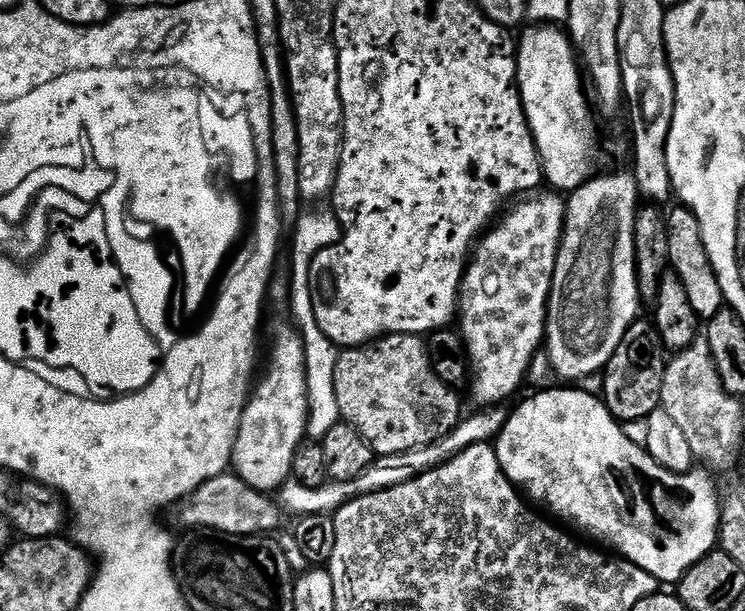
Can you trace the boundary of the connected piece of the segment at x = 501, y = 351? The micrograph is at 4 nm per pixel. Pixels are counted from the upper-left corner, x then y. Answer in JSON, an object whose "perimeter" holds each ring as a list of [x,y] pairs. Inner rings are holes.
{"perimeter":[[[532,256],[532,258],[526,260],[524,268],[522,268],[522,270],[514,270],[514,272],[510,274],[510,278],[502,278],[502,276],[464,276],[460,279],[460,294],[458,297],[458,321],[460,320],[460,328],[458,327],[458,335],[464,342],[465,352],[468,353],[470,384],[472,380],[472,396],[480,403],[477,404],[480,406],[499,405],[501,402],[504,402],[500,400],[506,399],[507,396],[523,382],[524,371],[527,370],[528,363],[531,362],[532,355],[535,354],[536,348],[538,352],[544,338],[544,319],[546,318],[546,314],[542,314],[542,304],[548,304],[548,291],[546,290],[546,286],[550,286],[550,284],[530,284],[530,278],[532,278],[532,276],[542,276],[542,272],[544,272],[544,276],[552,276],[552,272],[550,271],[550,258],[544,256],[542,260],[536,260],[536,258]]]}

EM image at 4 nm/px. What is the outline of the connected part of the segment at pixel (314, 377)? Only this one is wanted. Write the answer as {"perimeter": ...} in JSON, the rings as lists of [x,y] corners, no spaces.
{"perimeter":[[[327,207],[320,208],[317,212],[308,212],[308,210],[301,211],[300,217],[298,218],[298,222],[296,223],[295,228],[291,229],[290,236],[292,236],[292,284],[290,280],[290,287],[286,292],[286,304],[289,304],[292,307],[292,316],[291,319],[294,321],[294,327],[297,332],[300,334],[300,341],[302,342],[302,346],[304,347],[304,365],[306,366],[306,394],[308,395],[308,417],[306,418],[306,426],[304,427],[304,431],[306,433],[307,439],[312,442],[318,442],[322,437],[326,434],[326,430],[330,430],[330,426],[334,426],[340,420],[340,411],[338,410],[338,398],[334,398],[334,362],[336,361],[336,354],[338,351],[337,345],[333,344],[330,338],[326,338],[326,334],[322,334],[322,326],[318,326],[318,322],[314,318],[314,295],[312,296],[312,292],[308,289],[308,276],[310,277],[310,269],[312,267],[312,259],[314,258],[314,254],[318,250],[322,250],[323,248],[329,248],[330,245],[336,243],[337,240],[340,239],[341,227],[339,220],[336,219],[336,213],[329,210]]]}

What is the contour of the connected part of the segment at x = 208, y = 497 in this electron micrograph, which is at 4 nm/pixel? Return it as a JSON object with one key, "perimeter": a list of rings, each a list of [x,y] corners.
{"perimeter":[[[223,472],[212,479],[207,479],[190,496],[185,497],[177,507],[179,518],[192,528],[207,528],[226,533],[259,535],[271,533],[284,518],[281,509],[269,495],[257,491],[242,482],[240,476],[232,472]]]}

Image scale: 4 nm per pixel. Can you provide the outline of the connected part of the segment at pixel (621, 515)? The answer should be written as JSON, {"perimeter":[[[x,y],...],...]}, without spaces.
{"perimeter":[[[560,386],[564,388],[544,388],[541,392],[536,392],[533,396],[528,396],[513,412],[507,413],[504,425],[501,426],[499,432],[494,437],[494,451],[496,461],[499,462],[500,468],[506,474],[506,478],[516,485],[517,489],[529,492],[536,500],[545,500],[548,508],[552,512],[557,512],[560,516],[565,516],[568,520],[573,520],[580,528],[585,528],[592,536],[601,536],[604,540],[609,540],[613,544],[615,551],[619,553],[623,559],[634,562],[638,566],[642,566],[642,570],[646,570],[657,582],[675,582],[680,579],[680,575],[691,566],[692,561],[706,553],[713,551],[714,545],[718,540],[718,504],[712,498],[711,484],[703,480],[702,477],[696,477],[692,485],[688,488],[688,476],[683,472],[668,472],[666,478],[668,481],[664,484],[664,493],[660,496],[660,475],[662,469],[658,462],[654,462],[654,458],[650,458],[648,453],[643,451],[639,443],[636,444],[627,436],[626,433],[620,432],[622,428],[621,421],[613,416],[607,406],[604,405],[603,399],[599,395],[596,396],[592,392],[583,392],[582,389],[576,388],[580,386]]]}

